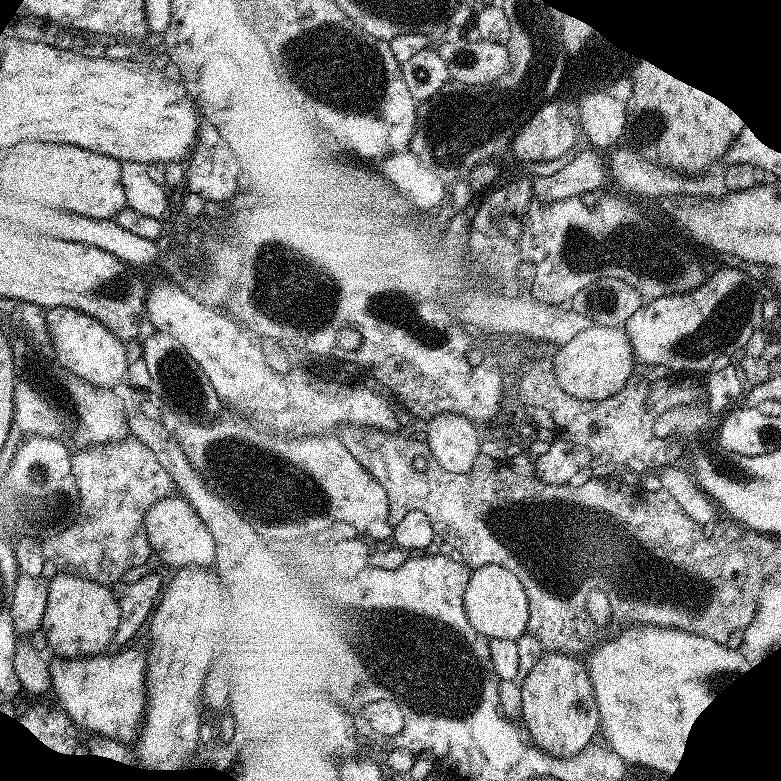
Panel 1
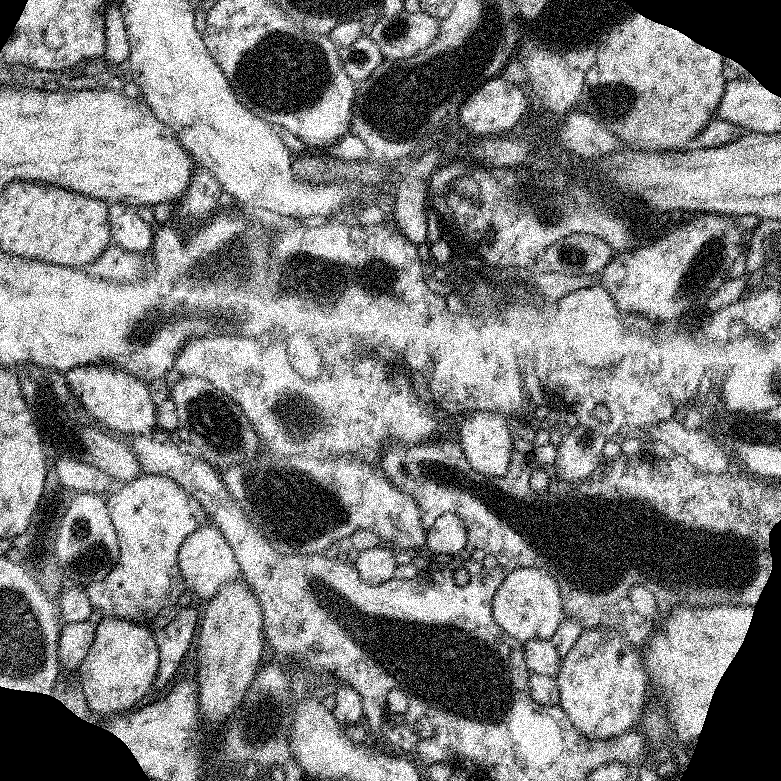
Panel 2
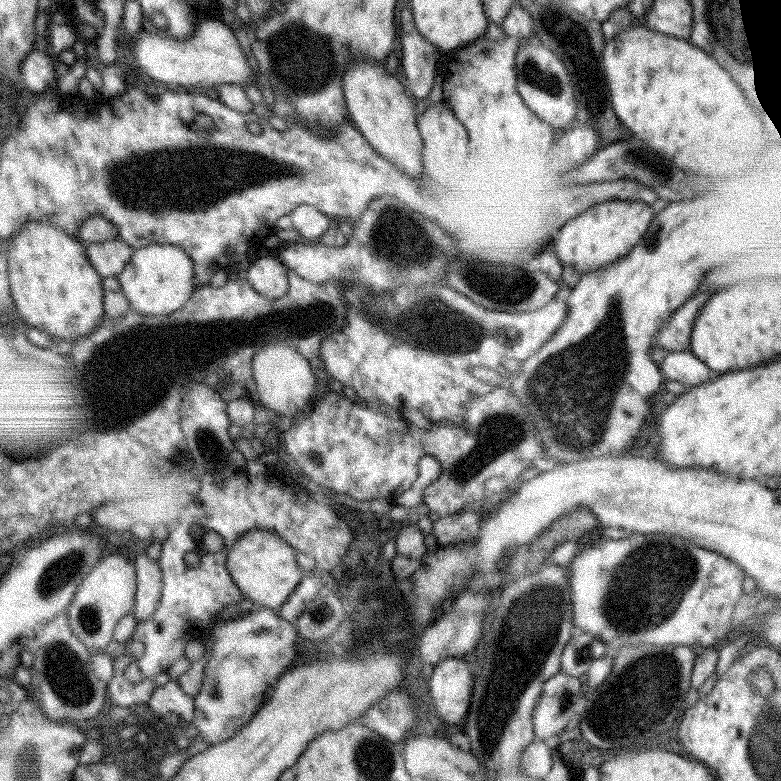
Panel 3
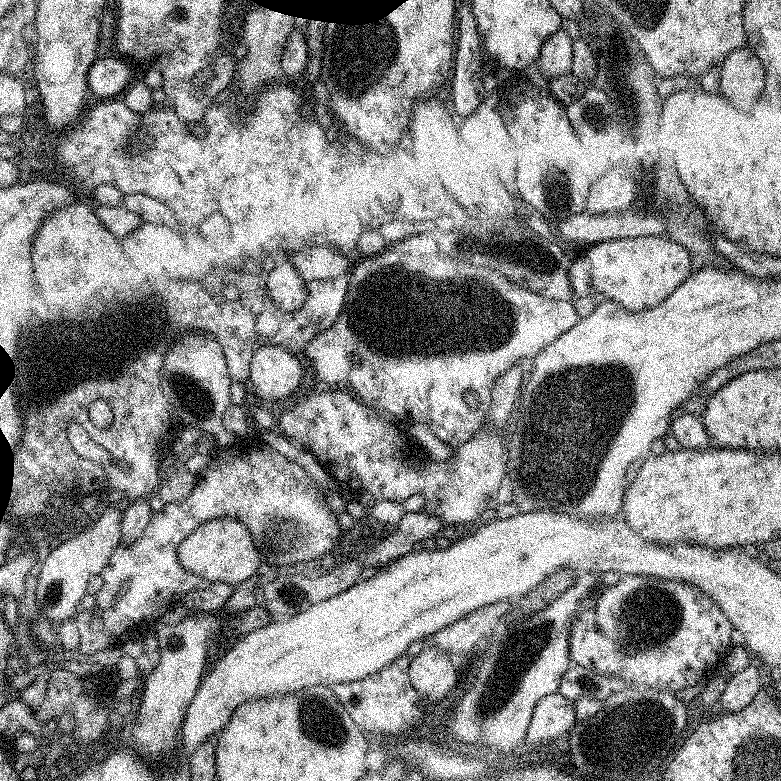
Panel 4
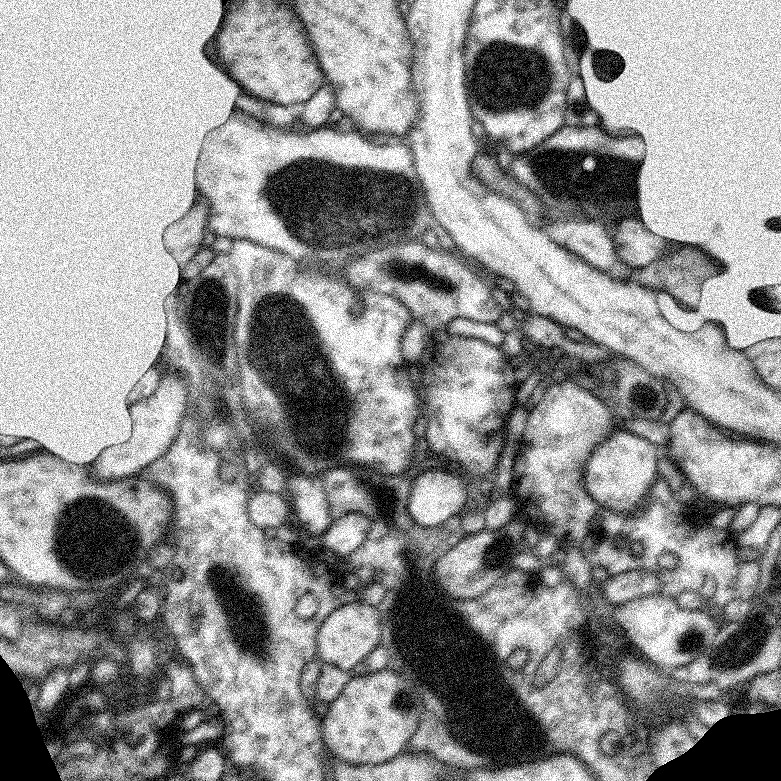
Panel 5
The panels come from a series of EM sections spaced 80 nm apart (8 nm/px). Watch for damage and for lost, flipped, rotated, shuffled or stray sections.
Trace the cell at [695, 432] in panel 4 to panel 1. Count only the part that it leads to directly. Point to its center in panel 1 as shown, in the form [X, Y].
[146, 196]

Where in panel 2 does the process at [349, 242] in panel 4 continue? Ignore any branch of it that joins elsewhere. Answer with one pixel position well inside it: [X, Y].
[375, 564]

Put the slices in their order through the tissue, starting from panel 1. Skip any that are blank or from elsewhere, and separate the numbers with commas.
1, 2, 3, 5, 4

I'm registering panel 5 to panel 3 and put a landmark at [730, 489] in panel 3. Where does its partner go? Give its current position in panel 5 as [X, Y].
[414, 46]

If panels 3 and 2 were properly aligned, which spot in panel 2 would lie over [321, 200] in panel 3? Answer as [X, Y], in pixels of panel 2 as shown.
[350, 577]

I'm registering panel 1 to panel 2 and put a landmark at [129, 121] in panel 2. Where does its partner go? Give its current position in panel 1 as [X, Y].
[159, 88]

